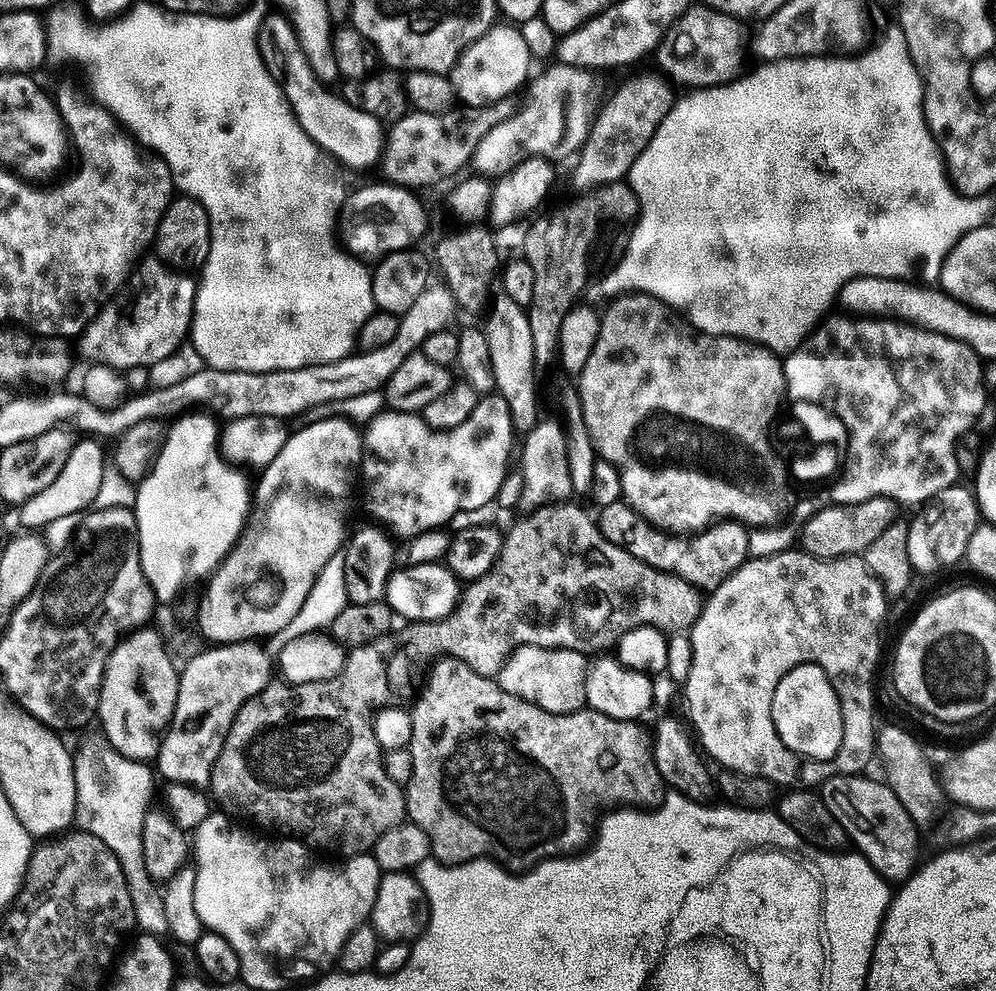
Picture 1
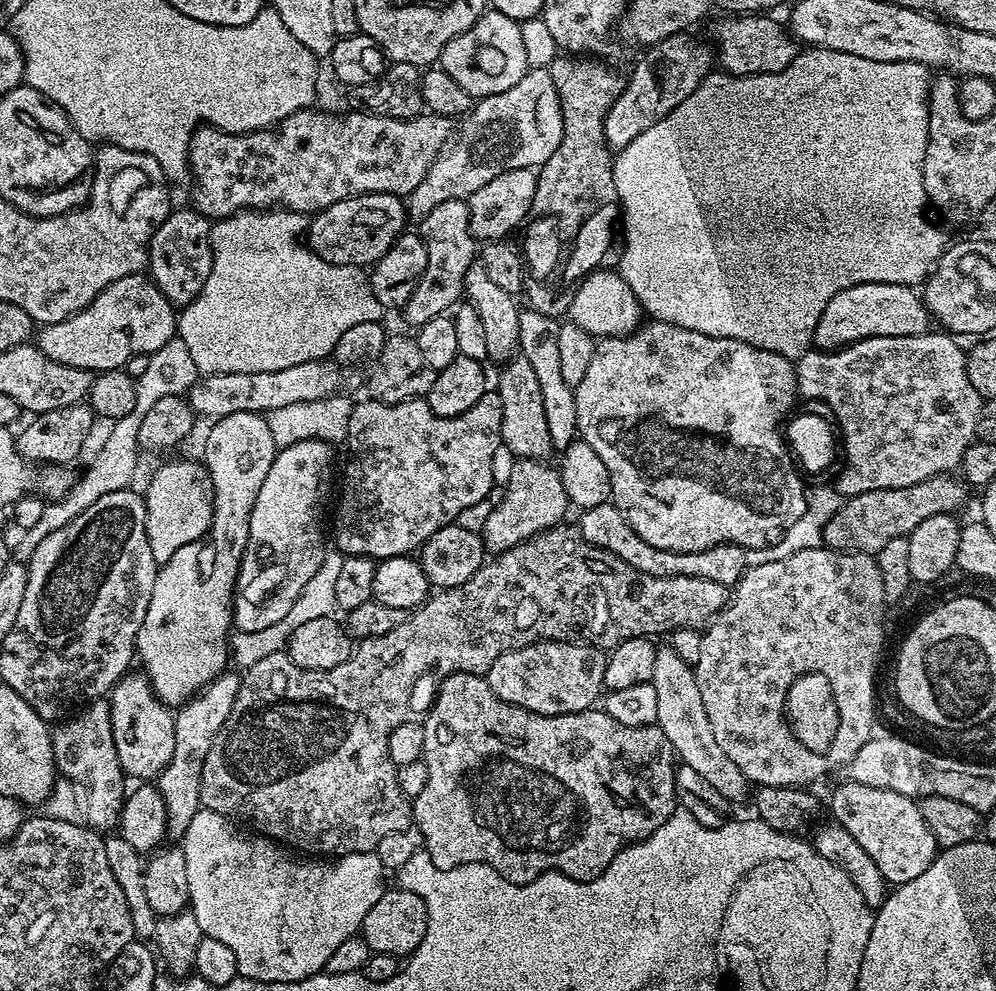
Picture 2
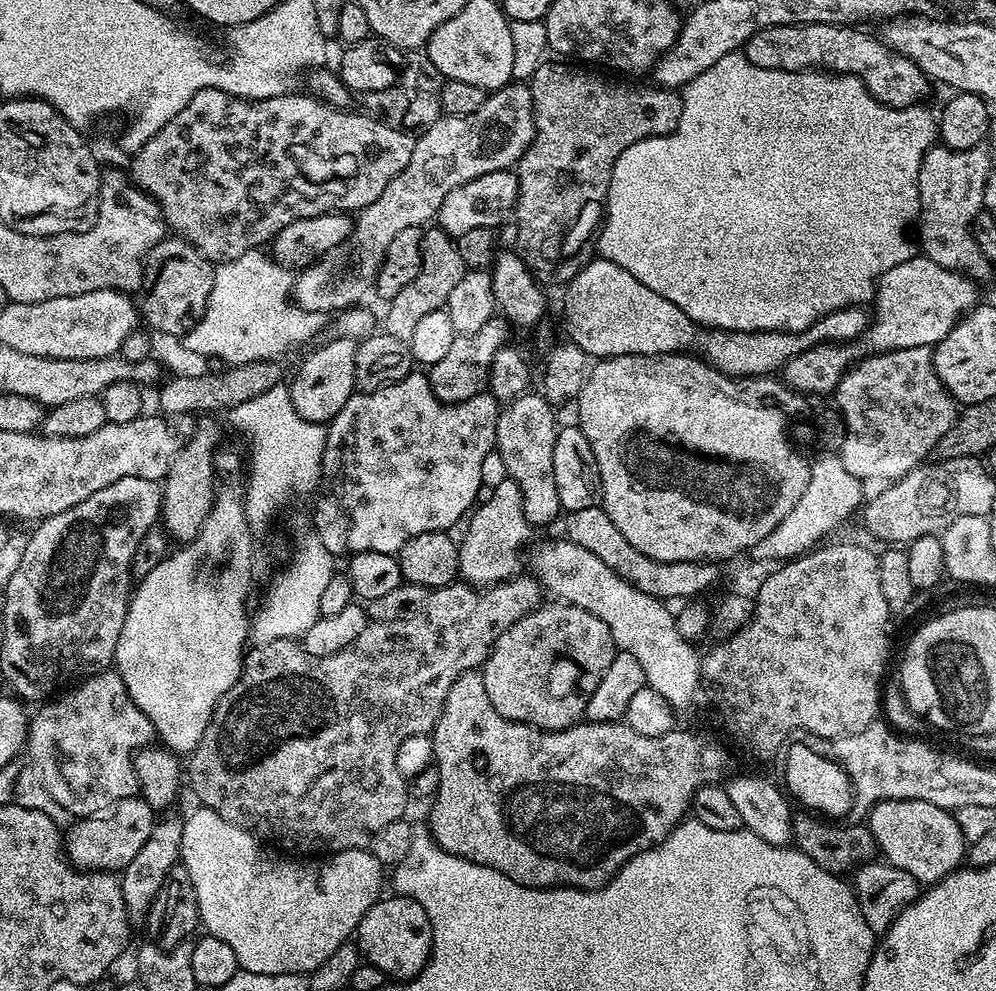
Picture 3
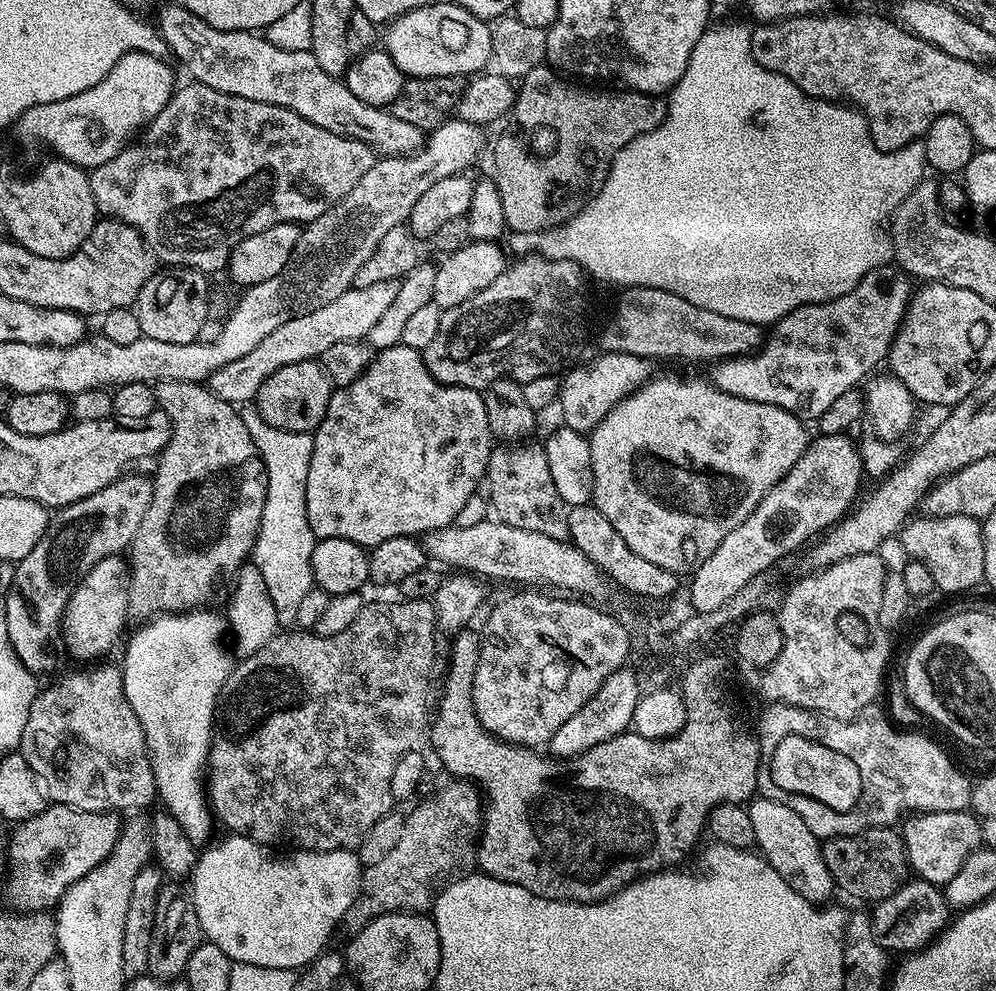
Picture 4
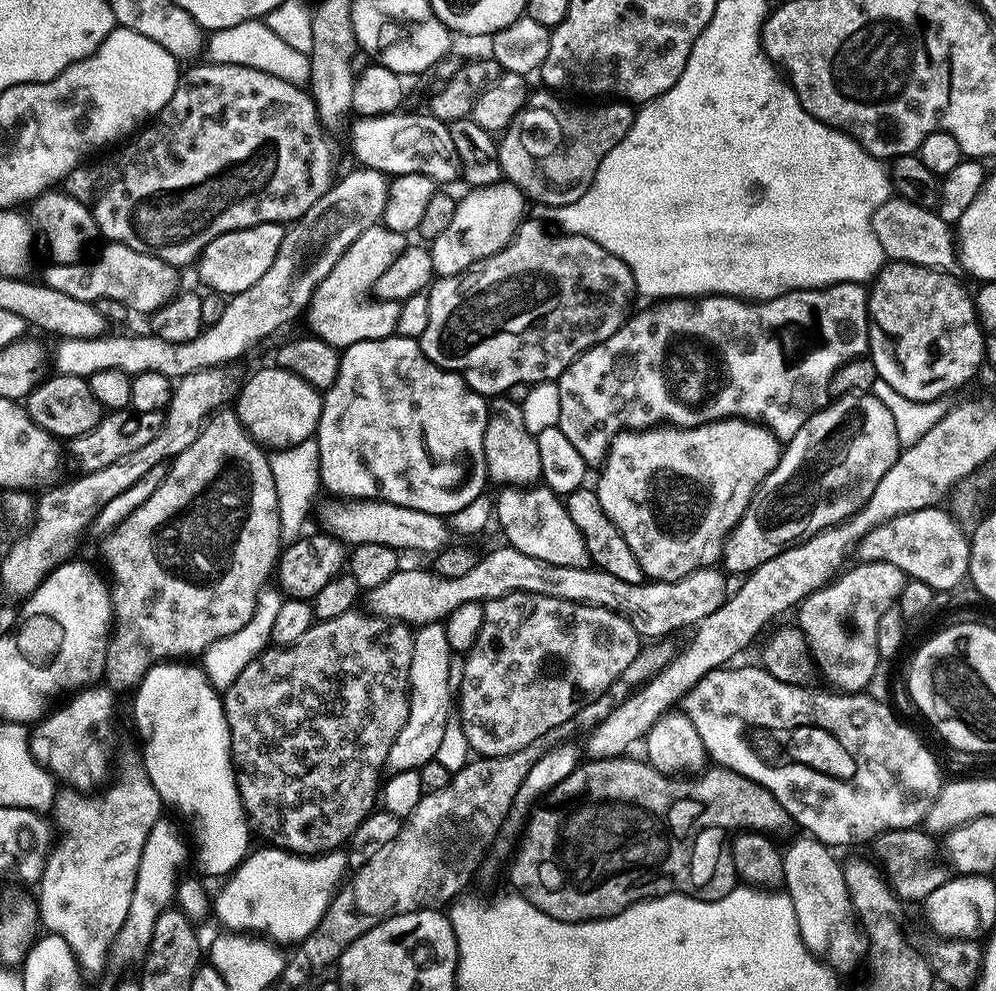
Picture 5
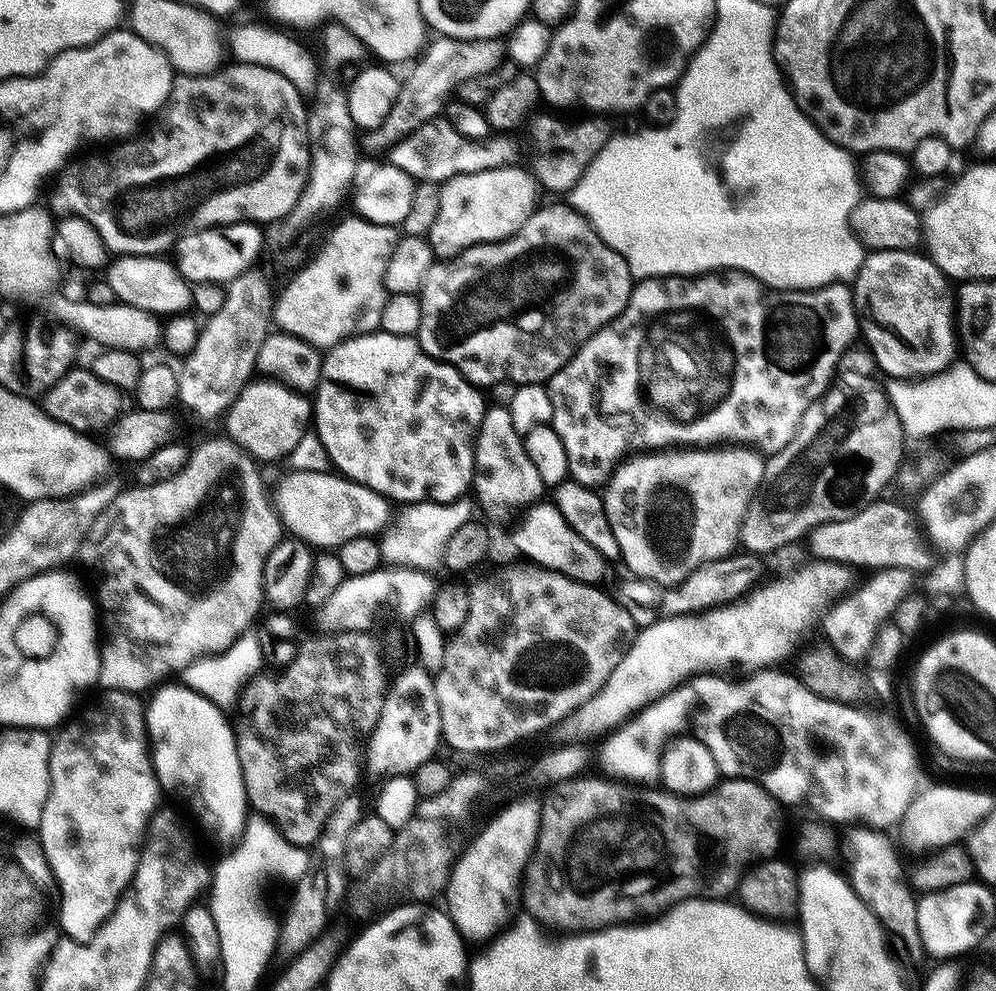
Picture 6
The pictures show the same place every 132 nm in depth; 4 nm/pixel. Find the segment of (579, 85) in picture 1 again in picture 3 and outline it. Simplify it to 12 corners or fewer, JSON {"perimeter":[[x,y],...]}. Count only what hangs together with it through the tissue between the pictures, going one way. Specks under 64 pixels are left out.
{"perimeter":[[509,82],[474,114],[441,115],[352,233],[295,277],[336,314],[373,291],[386,250],[442,198],[509,171],[536,133]]}

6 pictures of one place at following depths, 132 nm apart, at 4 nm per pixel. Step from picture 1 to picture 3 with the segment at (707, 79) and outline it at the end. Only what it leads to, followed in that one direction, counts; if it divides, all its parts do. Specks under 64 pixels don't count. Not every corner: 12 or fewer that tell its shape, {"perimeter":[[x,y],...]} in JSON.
{"perimeter":[[839,24],[758,30],[766,70],[857,76],[892,108],[921,103],[923,70],[879,35]]}

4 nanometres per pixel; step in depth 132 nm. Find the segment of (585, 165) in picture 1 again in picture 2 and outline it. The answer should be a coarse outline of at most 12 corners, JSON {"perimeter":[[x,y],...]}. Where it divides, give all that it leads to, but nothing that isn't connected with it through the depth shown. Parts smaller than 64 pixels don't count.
{"perimeter":[[692,34],[651,45],[604,119],[608,147],[685,102],[714,68]]}

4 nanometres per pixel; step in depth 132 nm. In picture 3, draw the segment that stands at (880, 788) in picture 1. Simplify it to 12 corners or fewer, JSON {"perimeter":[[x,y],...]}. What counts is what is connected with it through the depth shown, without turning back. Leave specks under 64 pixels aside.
{"perimeter":[[881,800],[866,817],[879,855],[931,886],[961,867],[949,809]]}

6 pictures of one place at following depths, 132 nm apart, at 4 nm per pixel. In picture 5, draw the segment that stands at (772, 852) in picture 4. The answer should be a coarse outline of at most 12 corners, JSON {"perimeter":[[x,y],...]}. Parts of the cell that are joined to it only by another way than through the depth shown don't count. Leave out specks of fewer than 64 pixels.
{"perimeter":[[819,840],[783,849],[812,952],[844,974],[865,955],[841,861]]}

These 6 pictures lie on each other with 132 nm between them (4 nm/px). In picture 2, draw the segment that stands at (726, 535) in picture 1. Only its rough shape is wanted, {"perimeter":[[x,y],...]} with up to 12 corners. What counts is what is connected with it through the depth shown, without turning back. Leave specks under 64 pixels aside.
{"perimeter":[[611,502],[583,509],[586,542],[642,574],[732,586],[747,569],[737,544],[658,550]]}

